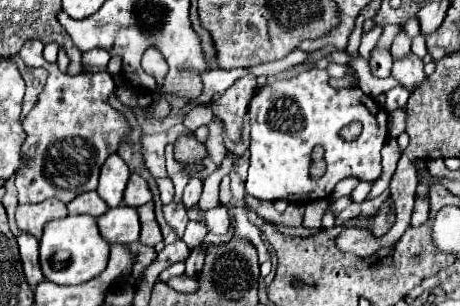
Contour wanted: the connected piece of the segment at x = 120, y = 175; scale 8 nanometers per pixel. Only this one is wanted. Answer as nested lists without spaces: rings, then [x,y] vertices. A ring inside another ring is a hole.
[[[111,154],[101,168],[99,188],[97,188],[99,196],[107,202],[109,208],[117,208],[123,204],[123,190],[127,188],[129,176],[131,172],[125,160],[119,154]]]

